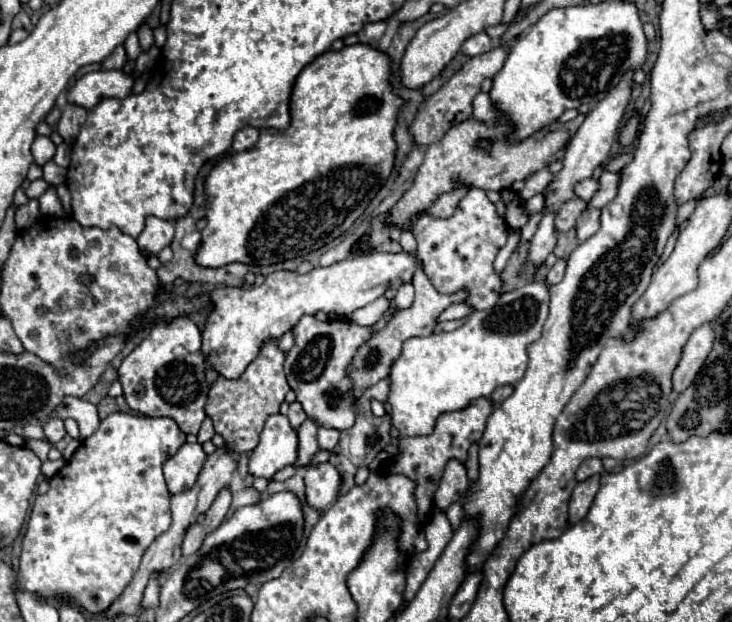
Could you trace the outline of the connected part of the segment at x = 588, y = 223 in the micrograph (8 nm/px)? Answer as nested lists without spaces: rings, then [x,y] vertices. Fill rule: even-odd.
[[[584,210],[584,214],[580,216],[576,224],[576,236],[580,242],[584,242],[586,238],[598,232],[598,214],[600,210]]]

